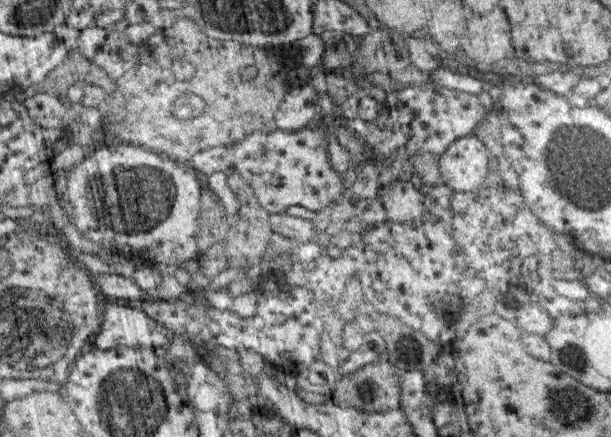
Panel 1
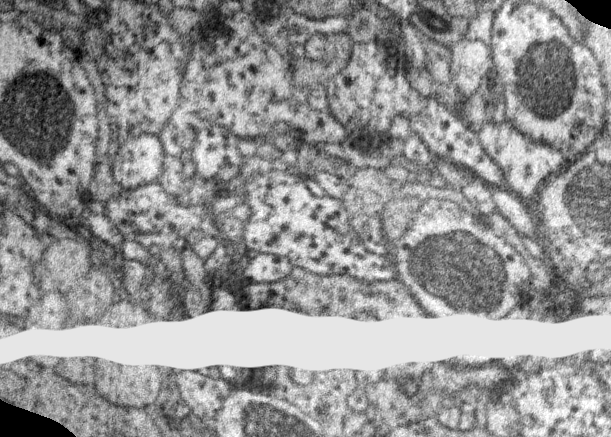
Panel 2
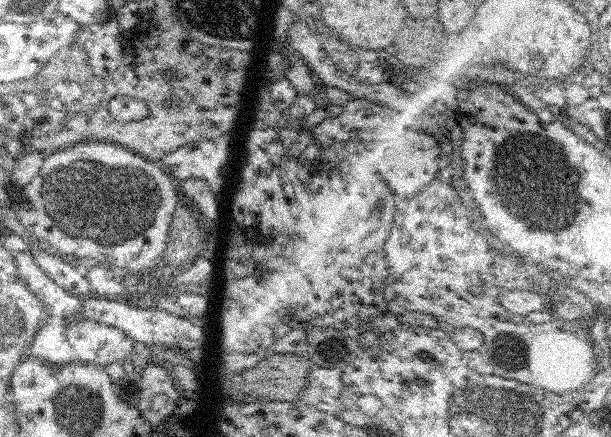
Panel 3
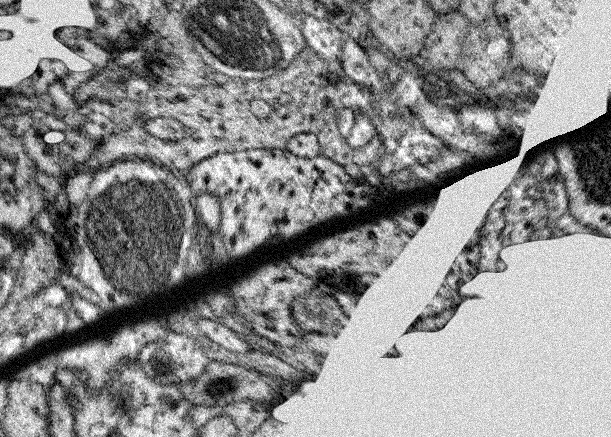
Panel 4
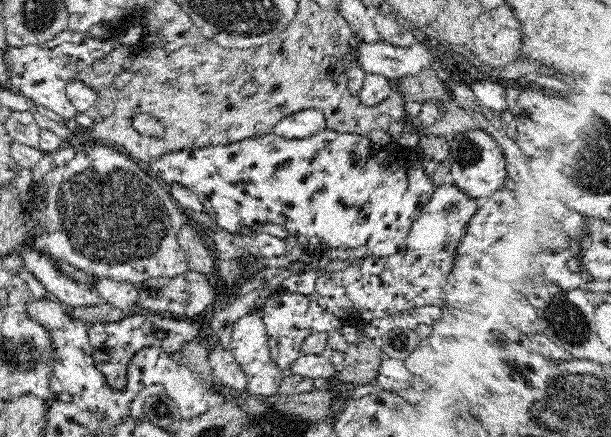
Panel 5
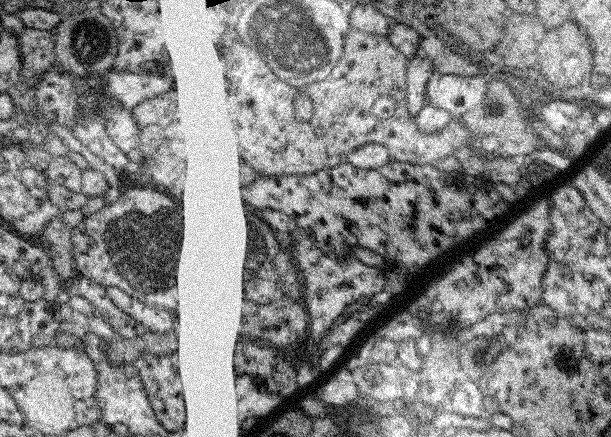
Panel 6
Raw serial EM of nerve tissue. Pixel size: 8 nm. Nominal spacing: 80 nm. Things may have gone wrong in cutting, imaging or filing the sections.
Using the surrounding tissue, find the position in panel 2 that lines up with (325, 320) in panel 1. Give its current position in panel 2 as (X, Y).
(332, 75)

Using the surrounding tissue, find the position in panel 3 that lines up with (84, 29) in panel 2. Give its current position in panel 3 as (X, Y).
(529, 287)

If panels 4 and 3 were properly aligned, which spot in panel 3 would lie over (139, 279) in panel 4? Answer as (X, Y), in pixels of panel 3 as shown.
(100, 233)

